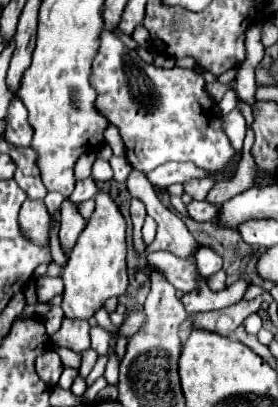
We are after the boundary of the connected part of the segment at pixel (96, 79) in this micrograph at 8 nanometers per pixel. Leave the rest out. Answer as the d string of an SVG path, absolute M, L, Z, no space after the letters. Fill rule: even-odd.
M103 30L99 36L99 52L93 58L91 64L91 86L97 90L97 108L101 114L119 128L119 134L123 138L123 144L127 148L127 160L135 170L151 172L157 166L177 160L177 162L193 162L195 166L219 174L227 170L227 164L235 160L235 154L227 136L221 128L221 114L215 102L205 92L205 80L203 76L195 74L191 68L157 68L153 64L145 64L135 50L129 50L113 32Z

